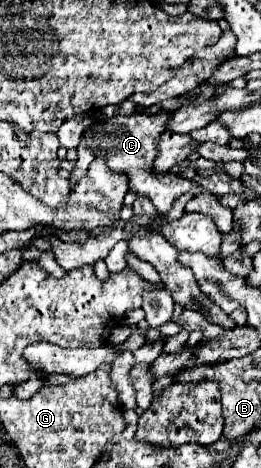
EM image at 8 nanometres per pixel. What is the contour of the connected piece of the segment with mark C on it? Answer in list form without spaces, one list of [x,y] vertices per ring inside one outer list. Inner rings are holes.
[[[164,109],[156,115],[144,115],[144,113],[136,113],[130,117],[114,115],[106,121],[98,121],[90,125],[82,133],[82,139],[88,145],[88,149],[96,157],[104,157],[108,169],[114,175],[124,175],[128,179],[130,191],[134,191],[138,197],[148,197],[160,215],[166,215],[172,209],[172,205],[178,201],[178,197],[182,197],[188,189],[198,187],[196,181],[178,175],[162,175],[162,177],[152,175],[152,157],[156,157],[156,137],[164,133],[164,121],[168,121],[168,111]]]

